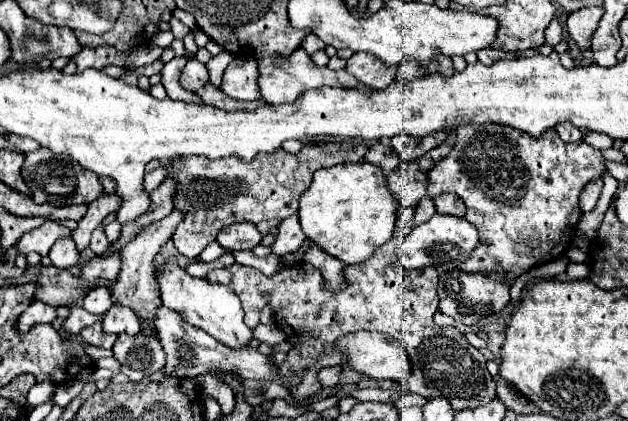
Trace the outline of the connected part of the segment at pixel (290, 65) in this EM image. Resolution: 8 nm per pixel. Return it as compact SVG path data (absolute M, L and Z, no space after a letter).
M303 47L295 49L287 57L281 57L281 55L261 57L257 61L257 65L259 65L257 85L259 85L261 97L267 103L289 103L289 101L295 101L305 89L315 89L315 87L321 87L321 85L329 85L329 87L351 87L351 89L371 91L369 87L357 83L357 79L351 73L347 73L347 71L331 71L329 67L317 67L317 65L313 65L313 61L309 59L309 55L305 53Z

